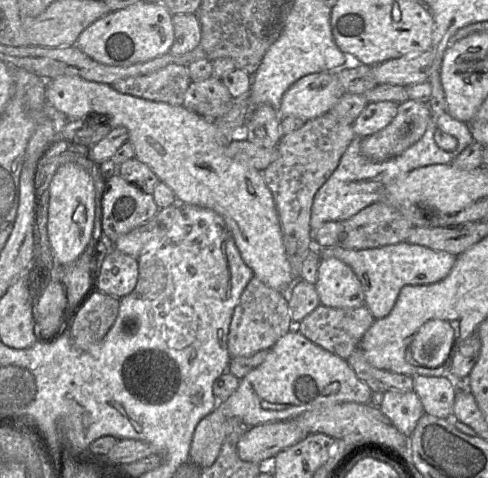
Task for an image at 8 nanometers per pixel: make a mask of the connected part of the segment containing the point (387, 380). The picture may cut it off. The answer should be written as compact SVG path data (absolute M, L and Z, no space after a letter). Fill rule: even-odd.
M359 348L347 358L357 377L366 383L374 394L395 390L408 392L413 390L413 377L371 365Z

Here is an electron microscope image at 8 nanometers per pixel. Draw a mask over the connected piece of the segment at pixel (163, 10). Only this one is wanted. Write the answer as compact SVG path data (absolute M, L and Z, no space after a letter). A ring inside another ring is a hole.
M139 2L110 11L93 22L78 37L76 45L97 62L129 66L169 53L174 43L172 13L161 2Z

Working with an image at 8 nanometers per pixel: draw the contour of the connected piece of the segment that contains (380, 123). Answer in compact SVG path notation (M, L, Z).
M391 101L368 103L353 123L356 137L365 138L386 128L397 115L398 106Z

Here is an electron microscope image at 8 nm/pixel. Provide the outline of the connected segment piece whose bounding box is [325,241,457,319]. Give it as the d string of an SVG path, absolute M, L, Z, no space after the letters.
M407 241L360 250L347 249L340 245L325 248L355 272L363 287L364 304L374 319L383 318L391 312L402 287L441 281L448 276L457 259L457 256L451 253L432 250Z

